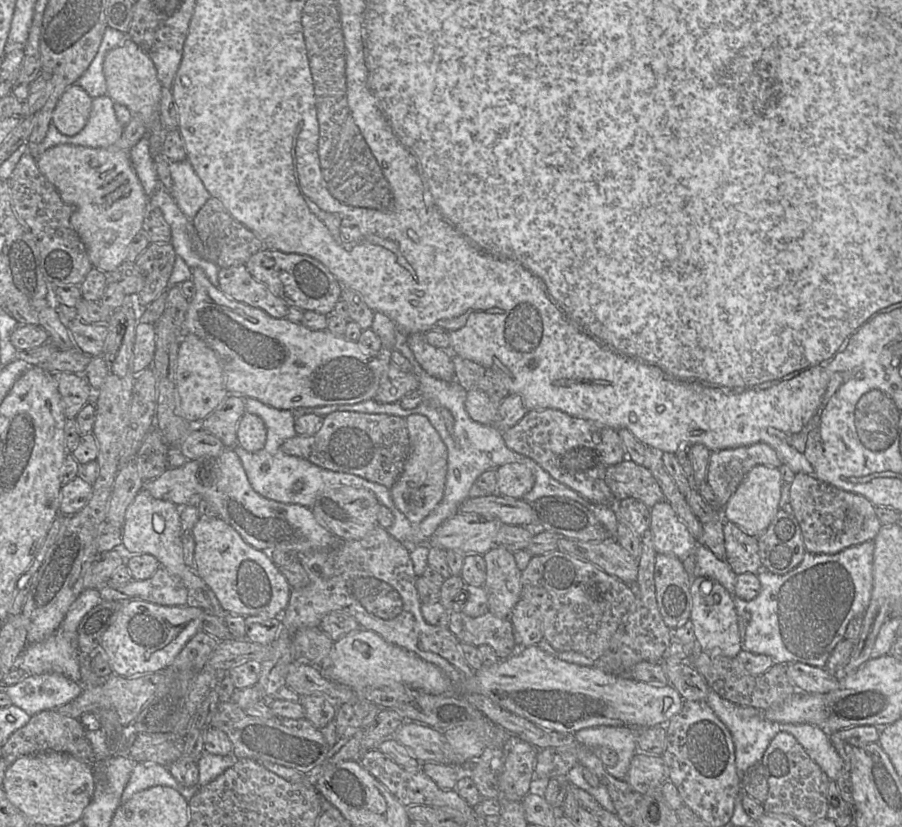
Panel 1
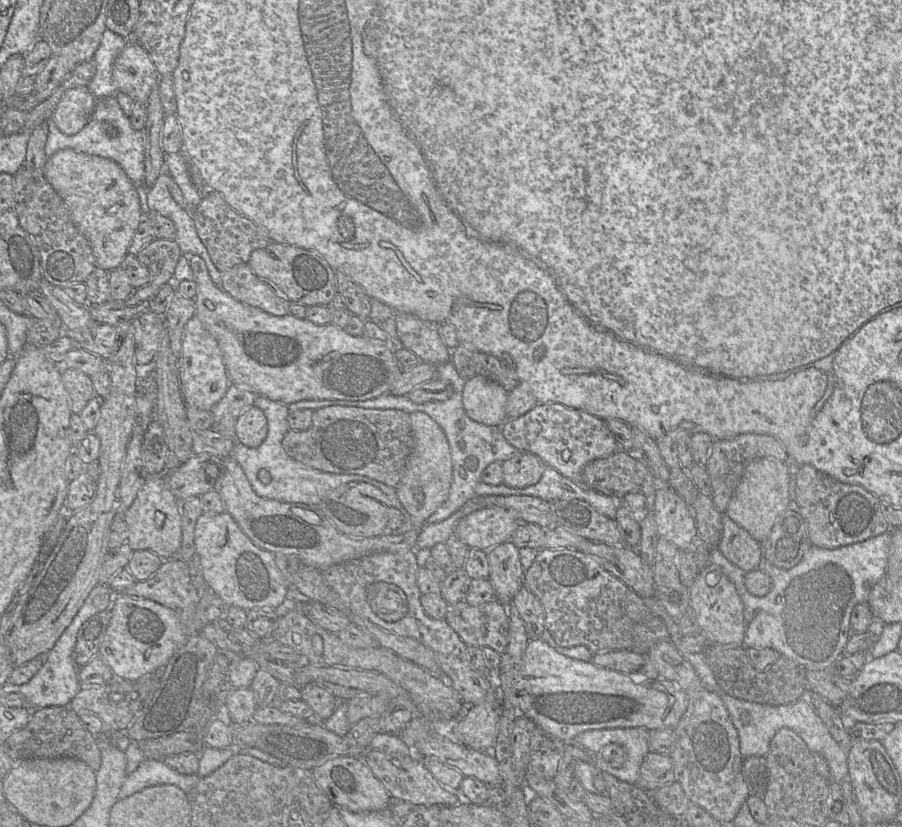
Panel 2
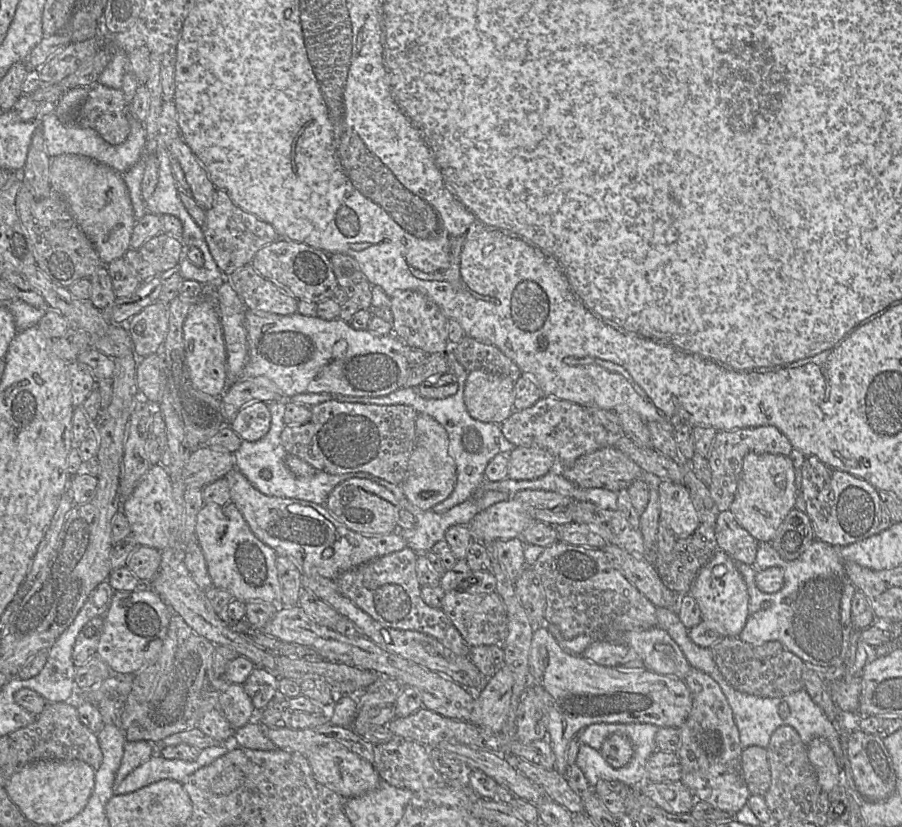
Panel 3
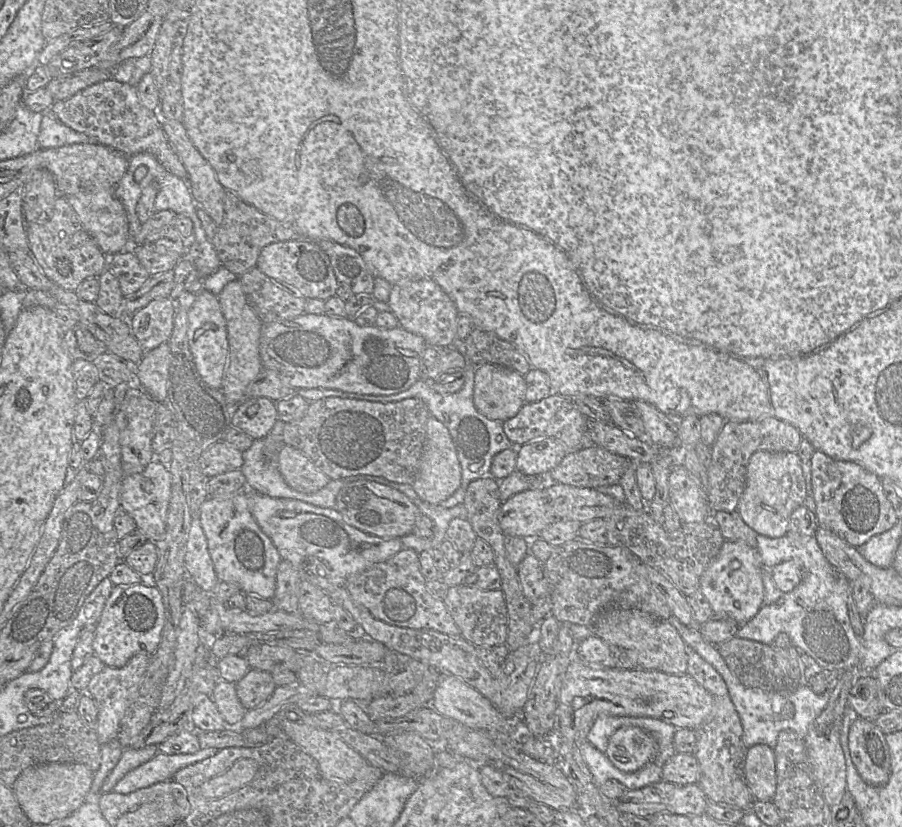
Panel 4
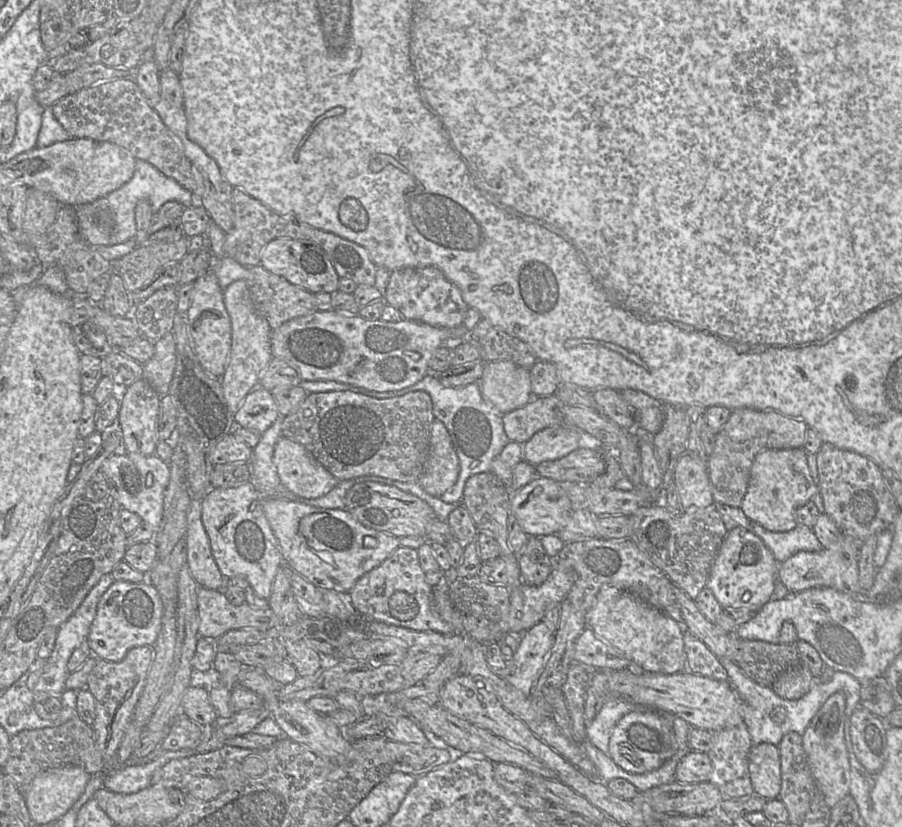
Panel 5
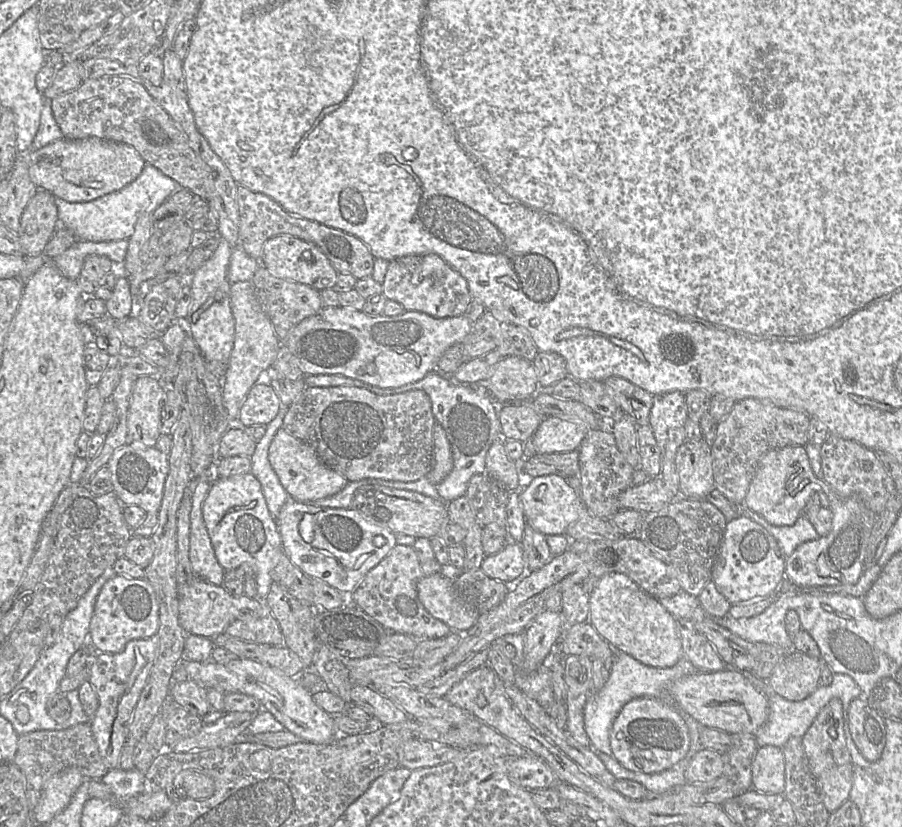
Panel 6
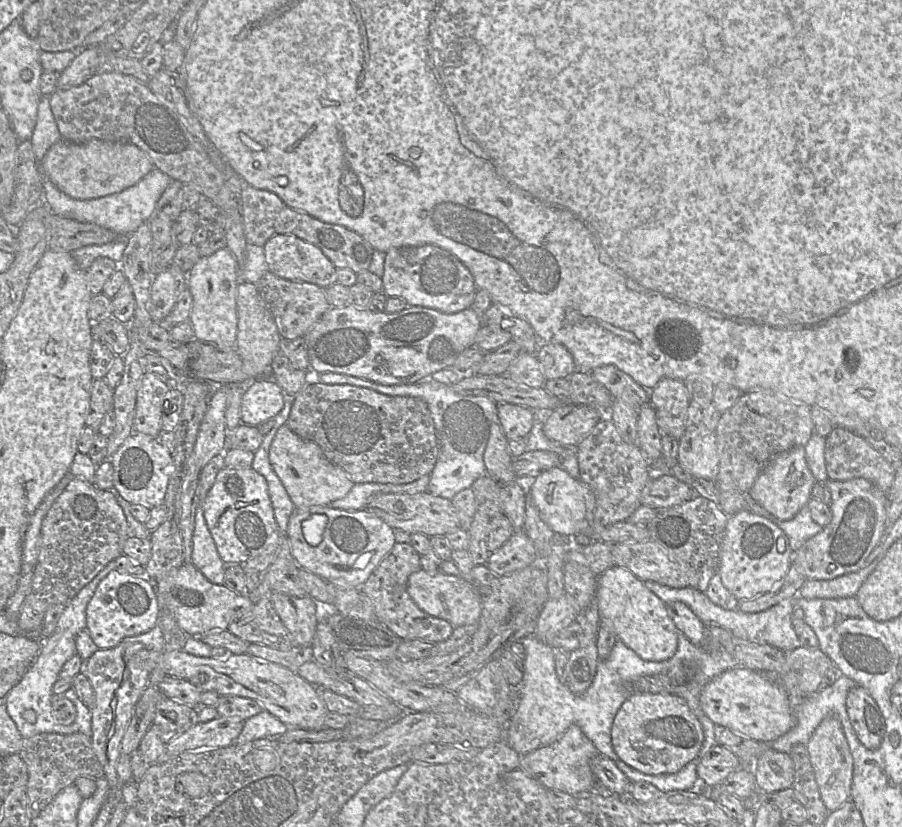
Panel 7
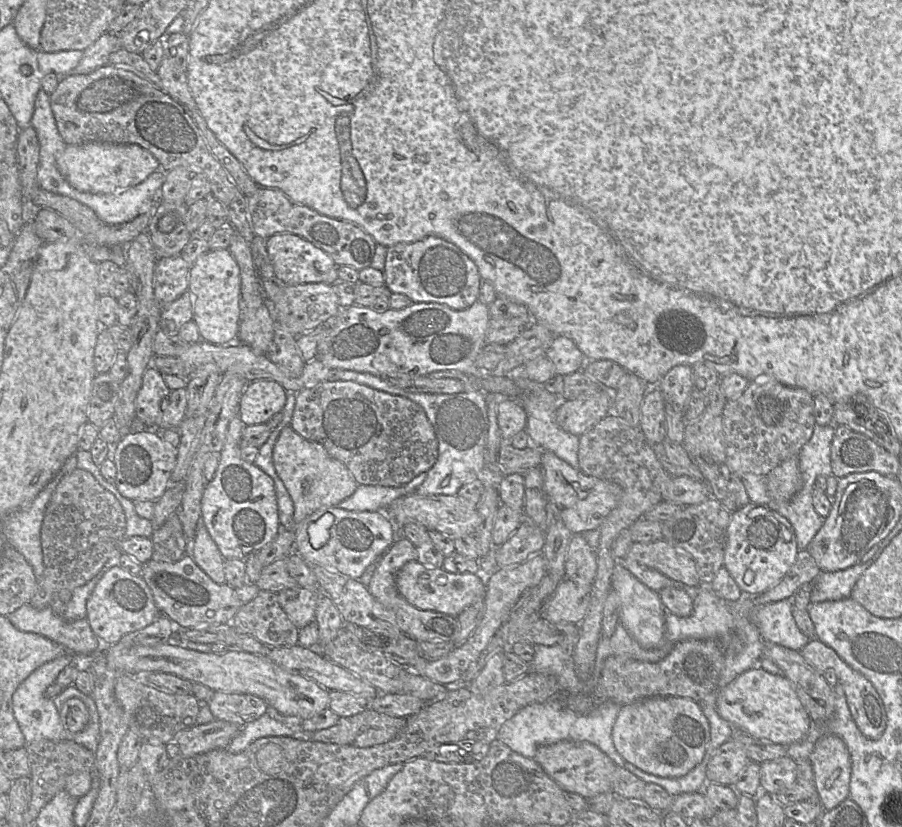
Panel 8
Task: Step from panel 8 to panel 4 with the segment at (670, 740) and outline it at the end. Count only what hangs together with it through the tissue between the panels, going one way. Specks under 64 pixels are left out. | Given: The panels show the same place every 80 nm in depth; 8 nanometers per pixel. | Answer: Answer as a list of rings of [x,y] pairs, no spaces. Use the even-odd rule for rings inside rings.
[[[623,726],[610,737],[605,755],[621,771],[634,772],[654,758],[657,747],[649,732],[636,726]]]

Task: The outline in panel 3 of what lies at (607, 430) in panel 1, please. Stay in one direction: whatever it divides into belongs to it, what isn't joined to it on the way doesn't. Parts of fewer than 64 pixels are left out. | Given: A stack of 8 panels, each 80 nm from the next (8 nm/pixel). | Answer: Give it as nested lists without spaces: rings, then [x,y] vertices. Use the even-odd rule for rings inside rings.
[[[543,396],[532,406],[513,413],[500,424],[503,436],[515,447],[540,447],[550,451],[559,466],[569,466],[579,457],[610,446],[610,433],[591,415],[588,407],[555,396]]]

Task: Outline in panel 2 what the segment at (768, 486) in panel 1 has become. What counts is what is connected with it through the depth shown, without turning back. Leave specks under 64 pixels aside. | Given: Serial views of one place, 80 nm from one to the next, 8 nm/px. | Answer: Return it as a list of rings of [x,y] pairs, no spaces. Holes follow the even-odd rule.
[[[770,457],[757,458],[746,466],[725,513],[762,544],[789,502],[789,472],[785,463]]]

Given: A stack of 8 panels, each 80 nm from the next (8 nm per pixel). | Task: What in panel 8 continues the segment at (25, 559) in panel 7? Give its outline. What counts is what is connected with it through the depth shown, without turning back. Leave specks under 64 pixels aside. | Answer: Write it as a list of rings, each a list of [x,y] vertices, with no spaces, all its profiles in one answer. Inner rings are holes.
[[[74,453],[73,455],[67,458],[67,460],[64,462],[62,467],[59,469],[59,471],[53,476],[53,478],[47,483],[47,485],[38,493],[38,495],[27,506],[7,514],[2,520],[1,530],[7,543],[9,543],[18,552],[20,552],[24,556],[26,561],[32,566],[34,575],[37,578],[37,583],[38,583],[38,579],[42,577],[44,572],[44,563],[43,563],[43,554],[42,554],[40,535],[41,535],[41,527],[42,527],[42,522],[43,522],[46,507],[51,499],[51,496],[55,488],[59,484],[60,480],[66,474],[71,473],[76,468],[77,468],[77,457],[76,457],[76,453]]]

